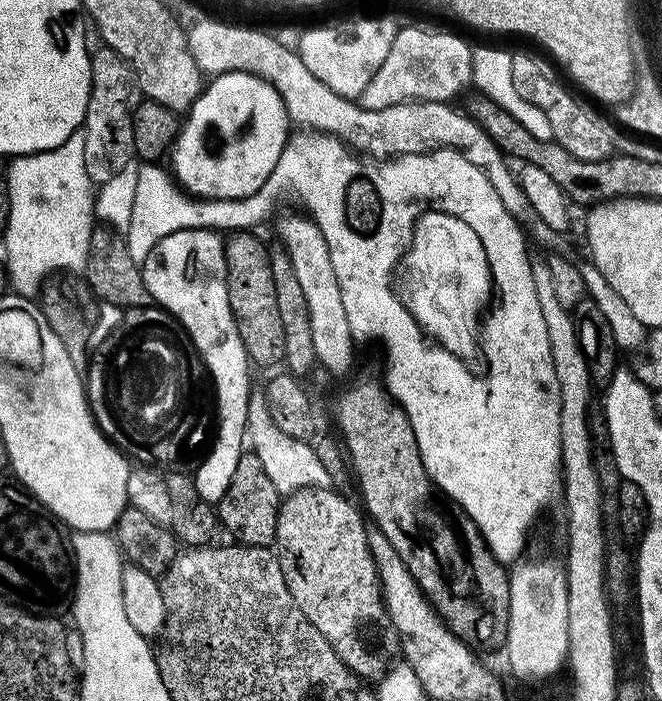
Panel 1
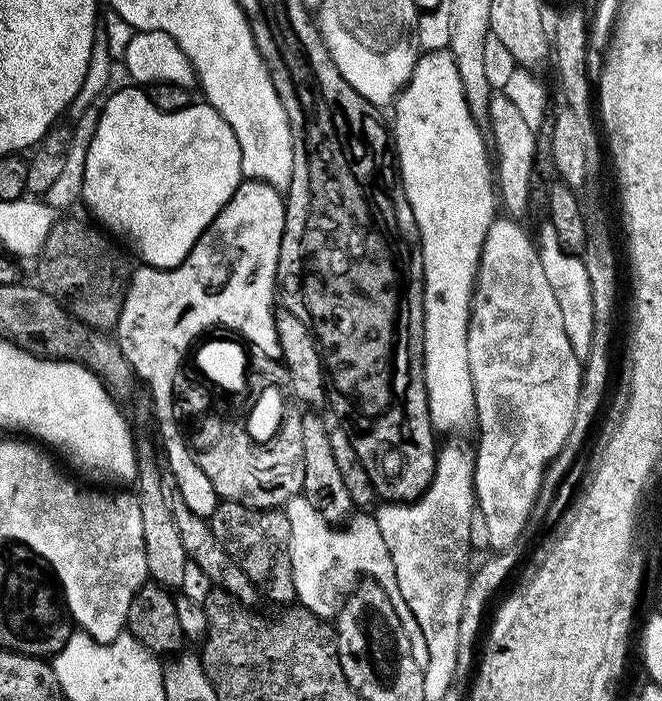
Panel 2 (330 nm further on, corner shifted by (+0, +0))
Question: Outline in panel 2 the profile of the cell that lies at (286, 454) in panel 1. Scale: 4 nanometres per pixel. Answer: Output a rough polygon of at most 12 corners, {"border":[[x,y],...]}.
{"border":[[303,494],[282,510],[299,607],[335,617],[367,578],[390,598],[410,654],[426,638],[398,590],[375,515],[333,526]]}

